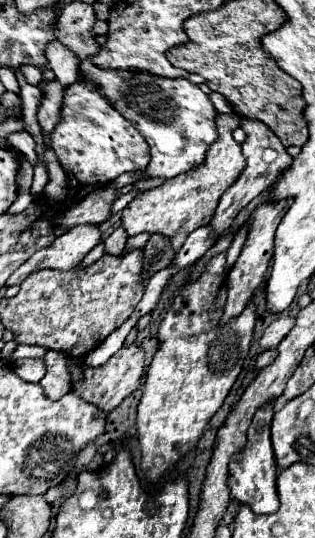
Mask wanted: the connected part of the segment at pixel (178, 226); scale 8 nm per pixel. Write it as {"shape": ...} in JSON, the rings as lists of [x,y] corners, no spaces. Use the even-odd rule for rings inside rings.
{"shape":[[[218,114],[216,128],[218,128],[218,140],[212,142],[212,146],[208,148],[202,166],[178,174],[176,178],[166,180],[156,188],[144,190],[122,210],[122,226],[126,228],[128,236],[140,232],[164,234],[172,240],[174,252],[178,252],[192,230],[210,224],[220,196],[224,194],[224,190],[228,190],[228,186],[236,182],[240,172],[244,170],[244,156],[240,144],[232,138],[232,130],[238,128],[238,118],[232,114]]]}

